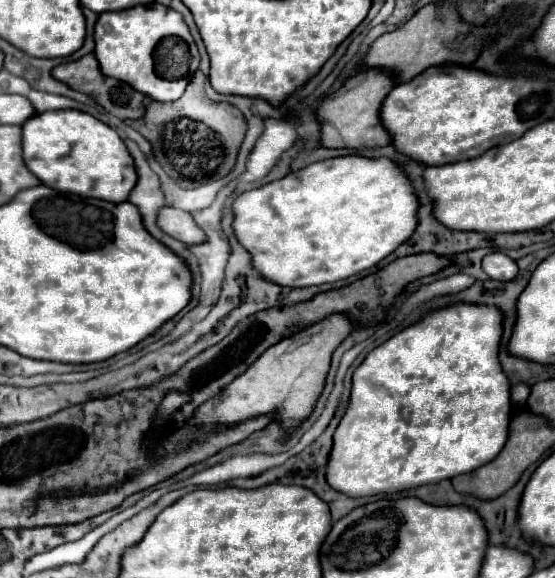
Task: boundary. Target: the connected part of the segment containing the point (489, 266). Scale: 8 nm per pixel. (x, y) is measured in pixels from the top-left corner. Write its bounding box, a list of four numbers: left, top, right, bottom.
[483,253,517,281]

